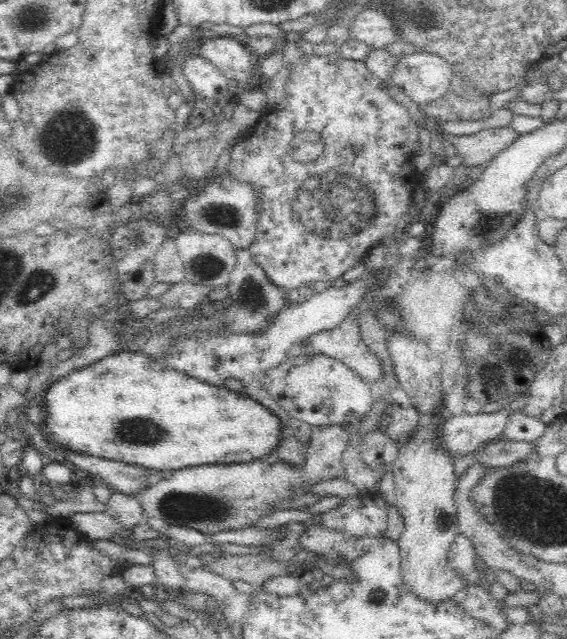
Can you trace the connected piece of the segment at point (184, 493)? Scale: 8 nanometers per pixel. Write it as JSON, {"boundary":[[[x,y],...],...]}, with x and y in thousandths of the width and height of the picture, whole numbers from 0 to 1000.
{"boundary":[[[603,665],[550,667],[547,690],[538,695],[540,715],[536,725],[520,731],[510,725],[492,720],[485,725],[471,725],[462,717],[448,718],[437,725],[406,725],[399,728],[367,726],[339,729],[307,736],[303,746],[277,750],[256,767],[245,768],[236,778],[247,786],[259,809],[279,809],[295,822],[321,822],[335,828],[346,828],[365,839],[414,828],[437,828],[451,823],[460,809],[481,801],[481,790],[494,782],[513,782],[526,765],[543,765],[550,757],[564,756],[568,751],[586,748],[607,748],[605,706],[614,696],[614,676]]]}

